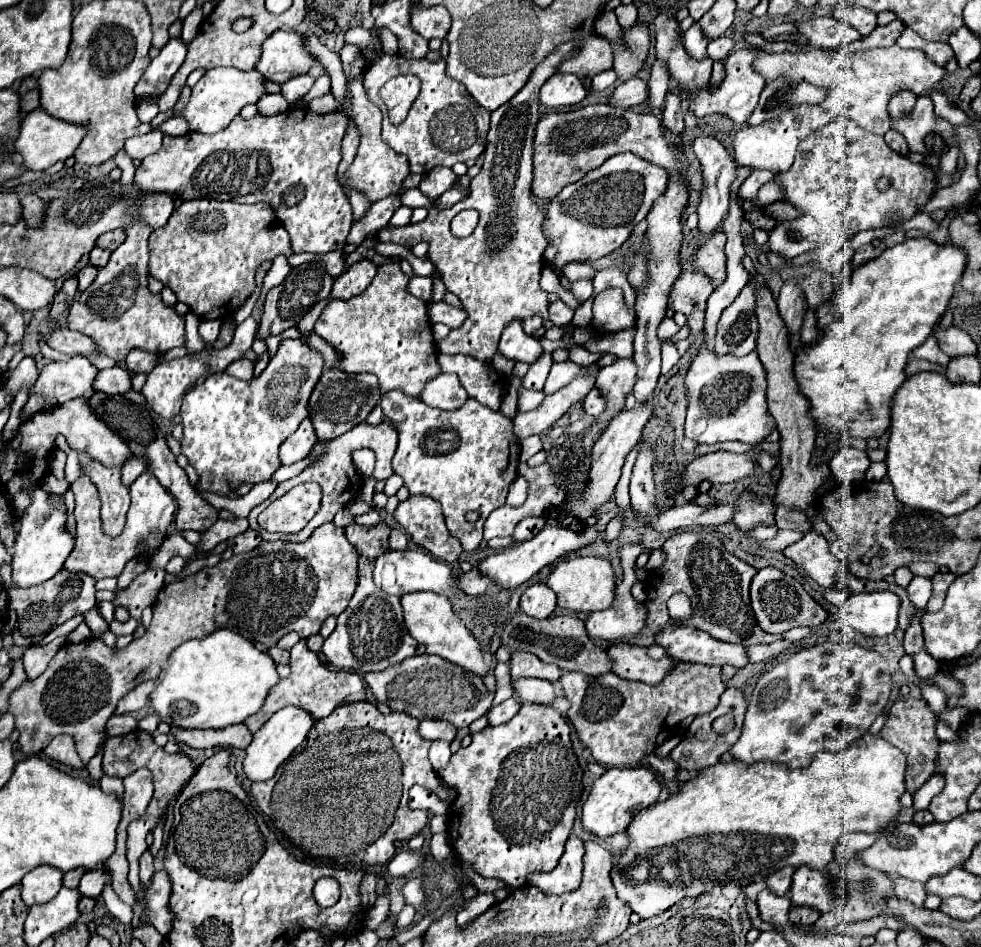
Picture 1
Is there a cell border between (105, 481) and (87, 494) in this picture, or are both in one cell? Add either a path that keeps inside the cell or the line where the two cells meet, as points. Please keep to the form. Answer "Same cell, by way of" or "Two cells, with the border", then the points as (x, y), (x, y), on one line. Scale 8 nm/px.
Two cells, with the border (83, 477), (91, 480), (97, 487), (100, 501), (102, 502), (100, 517), (103, 531)

